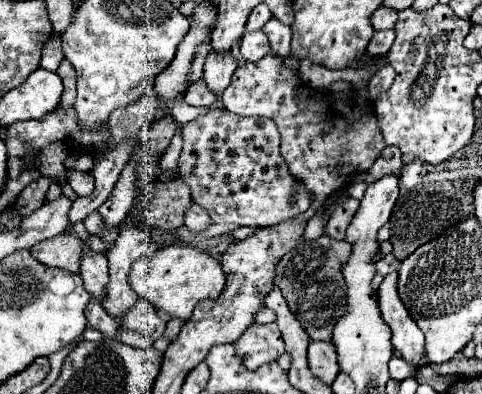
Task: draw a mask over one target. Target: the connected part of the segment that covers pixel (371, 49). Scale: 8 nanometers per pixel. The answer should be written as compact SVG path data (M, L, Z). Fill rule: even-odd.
M380 30L380 32L374 32L366 52L372 54L372 56L386 56L388 50L392 48L394 44L394 38L396 38L396 32L394 30Z

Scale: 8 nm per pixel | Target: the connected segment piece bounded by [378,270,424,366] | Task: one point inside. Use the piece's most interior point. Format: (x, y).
(407, 338)

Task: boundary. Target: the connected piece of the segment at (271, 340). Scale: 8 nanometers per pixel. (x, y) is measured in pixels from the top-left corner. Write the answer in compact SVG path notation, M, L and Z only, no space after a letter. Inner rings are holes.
M252 324L240 340L234 342L234 348L244 358L248 370L256 370L264 362L276 360L284 352L284 340L276 324Z

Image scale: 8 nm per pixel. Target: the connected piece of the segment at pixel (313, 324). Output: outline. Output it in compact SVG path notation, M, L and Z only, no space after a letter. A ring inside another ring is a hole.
M320 236L316 240L300 242L278 264L276 286L282 290L292 314L304 326L312 340L330 340L334 322L346 312L346 284L340 266L350 256L350 244L344 240L332 240Z

